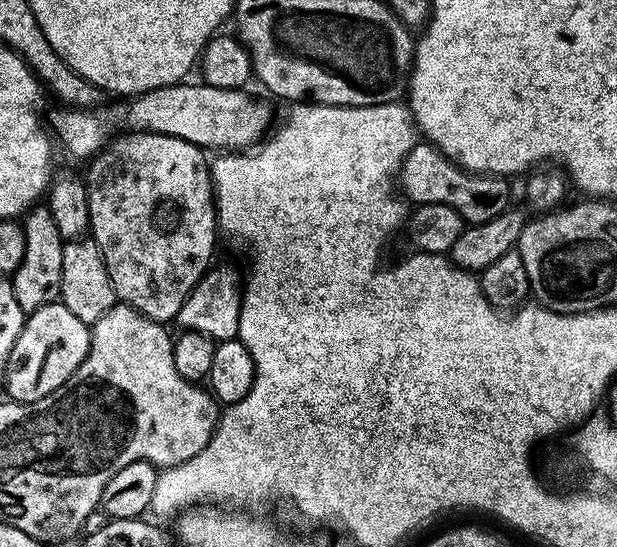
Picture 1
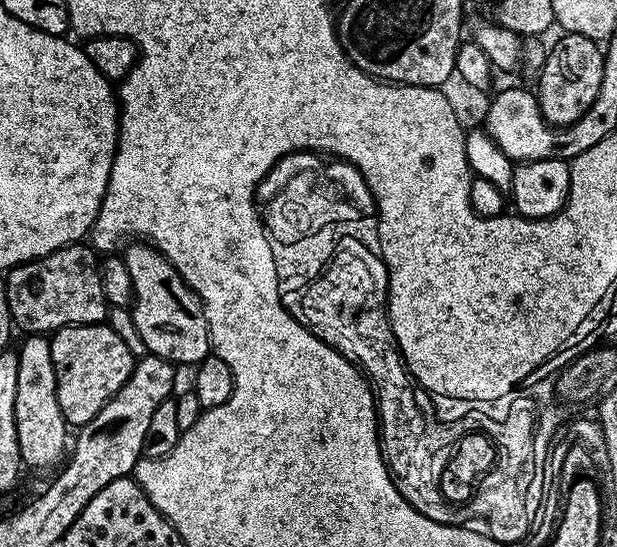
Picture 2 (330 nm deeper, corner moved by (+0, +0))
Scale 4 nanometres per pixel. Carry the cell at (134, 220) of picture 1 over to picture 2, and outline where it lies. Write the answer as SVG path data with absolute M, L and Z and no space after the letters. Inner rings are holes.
M147 242L129 243L122 255L132 283L130 311L147 351L177 366L202 363L212 352L212 339L204 307L194 290L181 278L178 270L174 270L172 263Z

